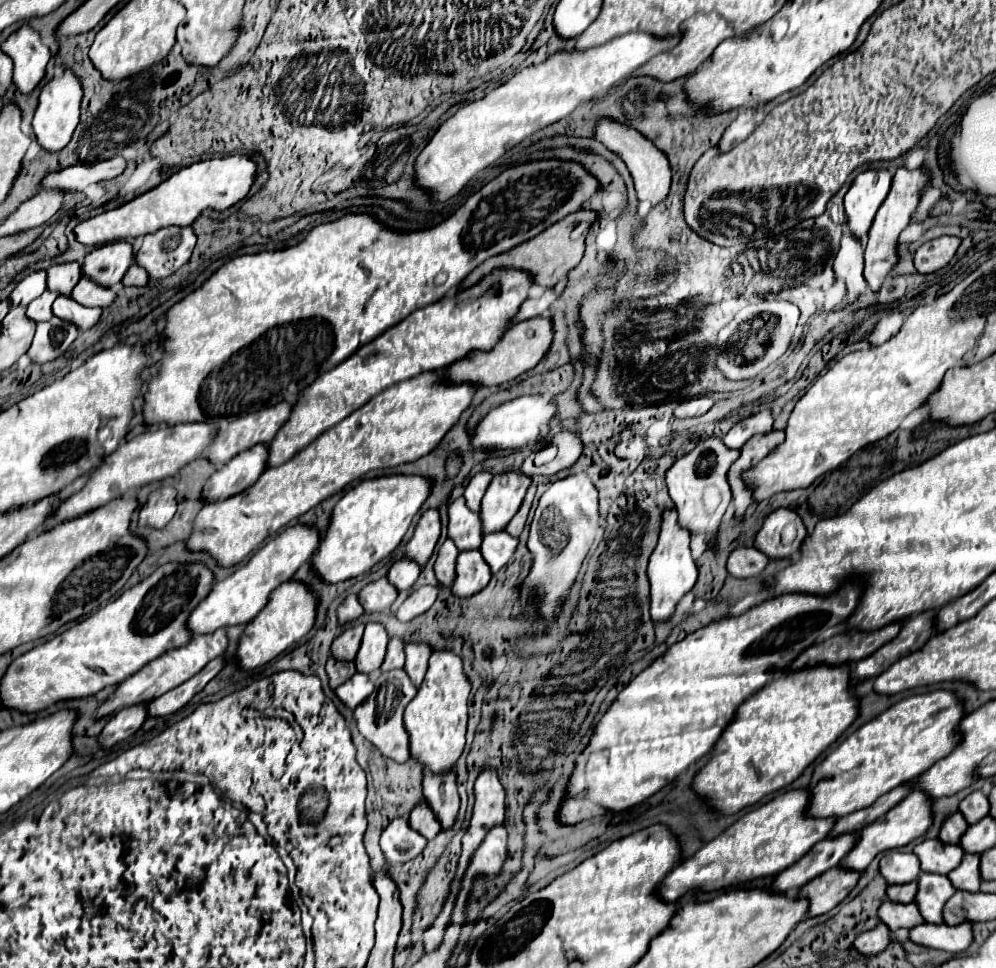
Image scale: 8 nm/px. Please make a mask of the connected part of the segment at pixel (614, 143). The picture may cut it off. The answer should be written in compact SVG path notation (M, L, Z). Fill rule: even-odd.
M602 119L602 123L596 123L594 137L624 159L624 163L628 165L632 173L634 187L640 201L658 205L662 199L666 199L666 195L670 193L670 183L672 183L670 161L666 159L666 155L662 155L662 151L654 147L654 143L650 143L640 131L634 131L634 127L630 127L628 123L620 123L616 119Z

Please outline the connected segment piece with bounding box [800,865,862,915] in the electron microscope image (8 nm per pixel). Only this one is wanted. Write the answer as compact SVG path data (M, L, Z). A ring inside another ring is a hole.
M838 865L806 883L800 893L806 893L806 897L810 899L808 915L824 915L834 909L856 887L860 877L862 871L858 873Z

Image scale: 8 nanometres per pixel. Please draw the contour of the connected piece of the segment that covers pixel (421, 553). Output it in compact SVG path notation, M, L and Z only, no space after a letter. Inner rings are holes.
M428 509L422 515L412 539L406 543L404 557L414 559L420 567L424 567L436 547L438 537L440 537L440 515L436 509Z

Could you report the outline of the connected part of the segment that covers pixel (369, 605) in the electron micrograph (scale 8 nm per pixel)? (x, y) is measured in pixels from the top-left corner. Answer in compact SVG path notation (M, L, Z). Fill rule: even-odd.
M380 579L380 581L366 585L360 591L358 601L362 603L366 613L380 613L380 611L390 609L390 605L396 601L396 595L398 591L388 583L388 579Z

